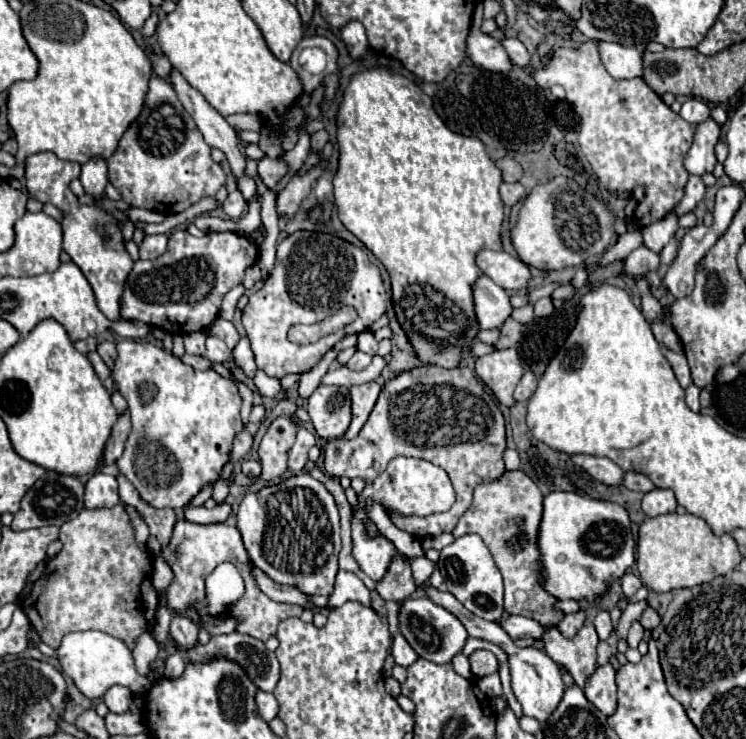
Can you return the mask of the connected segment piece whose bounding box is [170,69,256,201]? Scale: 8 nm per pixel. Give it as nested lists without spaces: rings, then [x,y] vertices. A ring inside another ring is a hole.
[[[174,69],[172,75],[170,75],[170,83],[172,83],[172,87],[176,89],[178,99],[182,101],[184,109],[194,117],[194,121],[196,121],[196,125],[198,125],[202,137],[204,137],[204,141],[206,141],[210,147],[216,147],[216,149],[220,149],[220,151],[226,155],[226,159],[228,159],[228,163],[230,163],[230,169],[232,169],[232,173],[234,173],[234,177],[236,177],[236,185],[238,185],[238,189],[240,189],[240,193],[242,193],[242,197],[244,197],[246,201],[250,201],[250,199],[256,195],[256,183],[254,183],[252,177],[246,177],[246,157],[244,157],[244,155],[240,153],[240,149],[238,149],[238,135],[236,135],[236,131],[226,123],[226,119],[224,119],[214,107],[210,107],[210,105],[206,103],[206,99],[204,99],[194,87],[190,87],[190,85],[186,83],[186,79],[184,79],[176,69]]]

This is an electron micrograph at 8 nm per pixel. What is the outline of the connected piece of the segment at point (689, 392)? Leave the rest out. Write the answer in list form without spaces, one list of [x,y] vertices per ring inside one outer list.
[[[690,385],[690,387],[686,389],[686,405],[688,405],[692,411],[700,411],[698,395],[700,395],[700,389],[698,389],[696,385]]]

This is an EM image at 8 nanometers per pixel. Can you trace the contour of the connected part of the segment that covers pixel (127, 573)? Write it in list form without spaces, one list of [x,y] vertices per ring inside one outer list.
[[[122,505],[112,509],[82,509],[76,519],[60,527],[60,541],[64,543],[62,551],[46,563],[42,577],[32,585],[30,595],[22,603],[30,623],[42,641],[52,649],[58,649],[58,643],[64,635],[88,629],[98,629],[112,637],[118,637],[132,649],[136,637],[142,631],[154,627],[158,597],[152,585],[152,555],[140,551],[136,545],[134,529],[130,525],[126,509]]]

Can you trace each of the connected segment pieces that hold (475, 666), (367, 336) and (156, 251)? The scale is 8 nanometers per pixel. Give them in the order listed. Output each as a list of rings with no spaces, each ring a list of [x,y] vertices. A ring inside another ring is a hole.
[[[478,649],[478,651],[474,651],[474,653],[468,657],[468,661],[470,661],[472,673],[474,673],[476,677],[486,677],[486,675],[498,671],[498,659],[496,659],[494,653],[490,653],[490,651]]]
[[[370,331],[366,333],[360,333],[360,339],[358,339],[358,349],[368,353],[368,355],[376,355],[376,349],[378,349],[378,341],[374,339],[374,335]]]
[[[146,235],[140,247],[140,259],[156,259],[166,251],[168,235]]]

